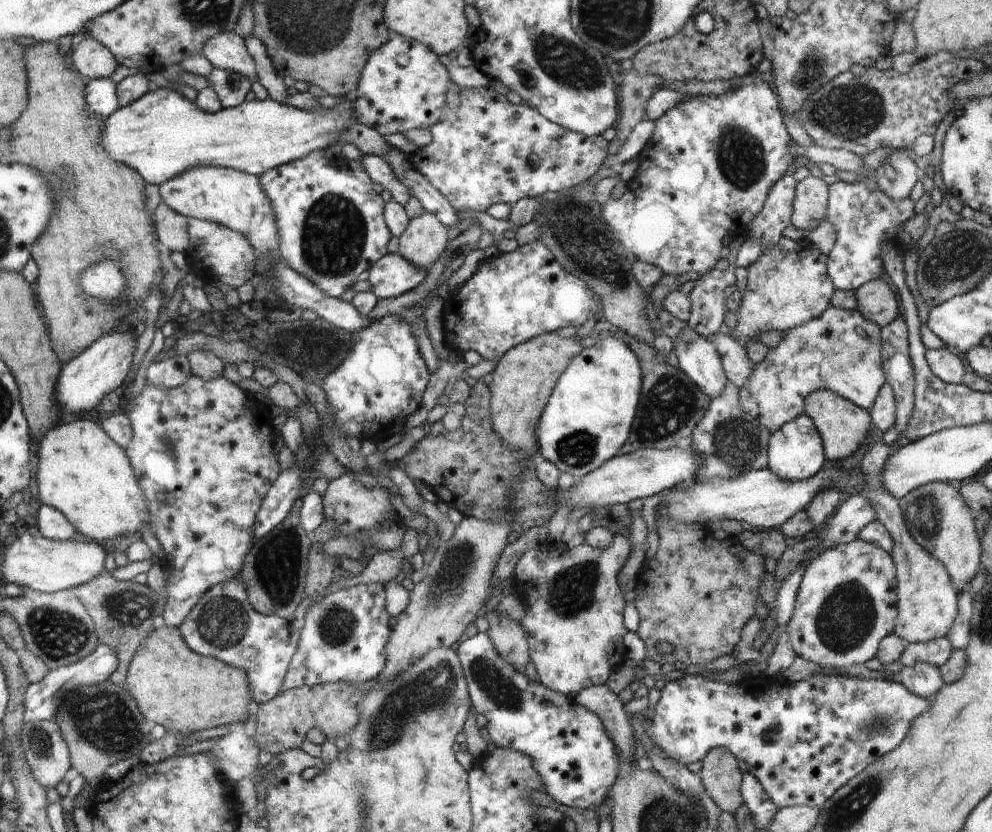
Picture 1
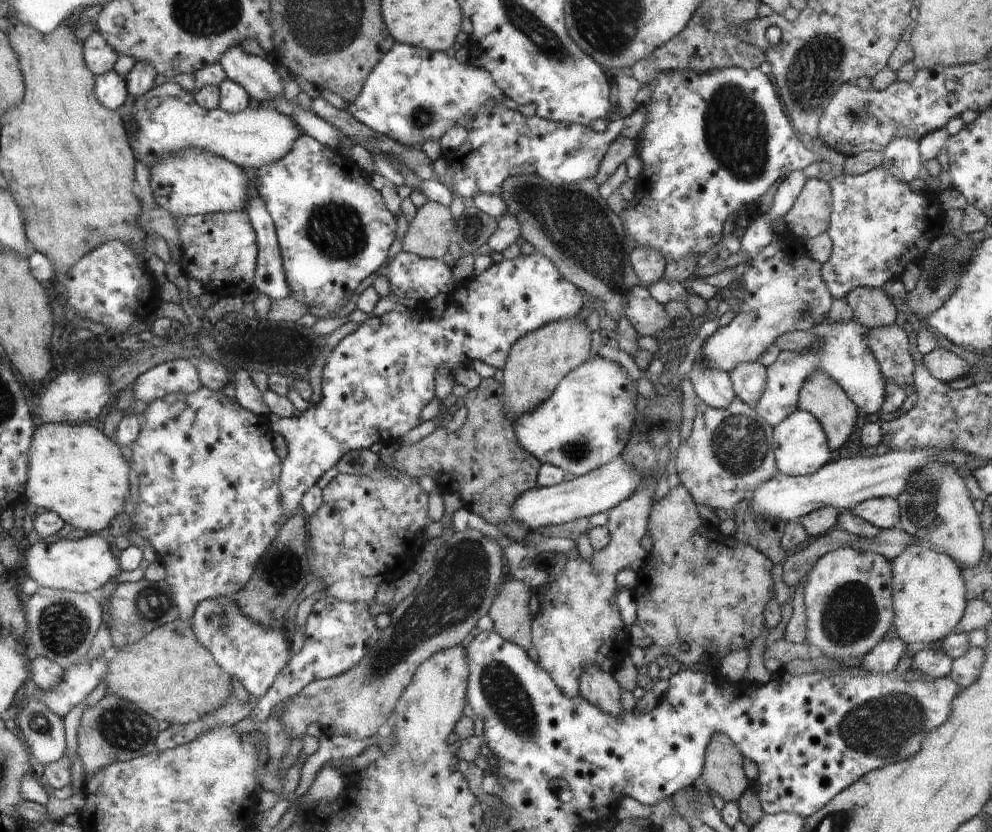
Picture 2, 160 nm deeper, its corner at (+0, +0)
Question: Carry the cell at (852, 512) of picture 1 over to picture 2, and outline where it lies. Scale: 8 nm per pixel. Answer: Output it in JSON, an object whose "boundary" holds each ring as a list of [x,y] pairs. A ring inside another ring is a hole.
{"boundary":[[[890,497],[865,500],[857,504],[851,513],[879,529],[894,529],[900,522],[898,501]]]}

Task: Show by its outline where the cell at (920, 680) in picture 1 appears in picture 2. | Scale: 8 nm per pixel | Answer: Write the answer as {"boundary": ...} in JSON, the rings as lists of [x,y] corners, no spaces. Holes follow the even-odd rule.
{"boundary":[[[926,647],[914,655],[909,670],[931,679],[945,677],[951,674],[953,660],[942,648],[934,650]]]}

